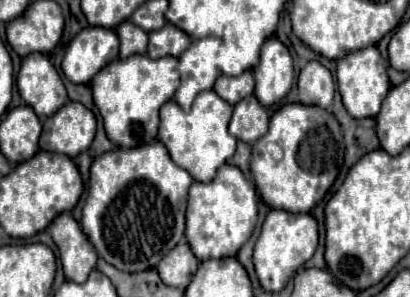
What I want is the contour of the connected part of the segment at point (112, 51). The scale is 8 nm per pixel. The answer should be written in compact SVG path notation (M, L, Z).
M86 27L68 45L62 71L72 83L88 85L106 61L118 59L118 35L106 27Z

